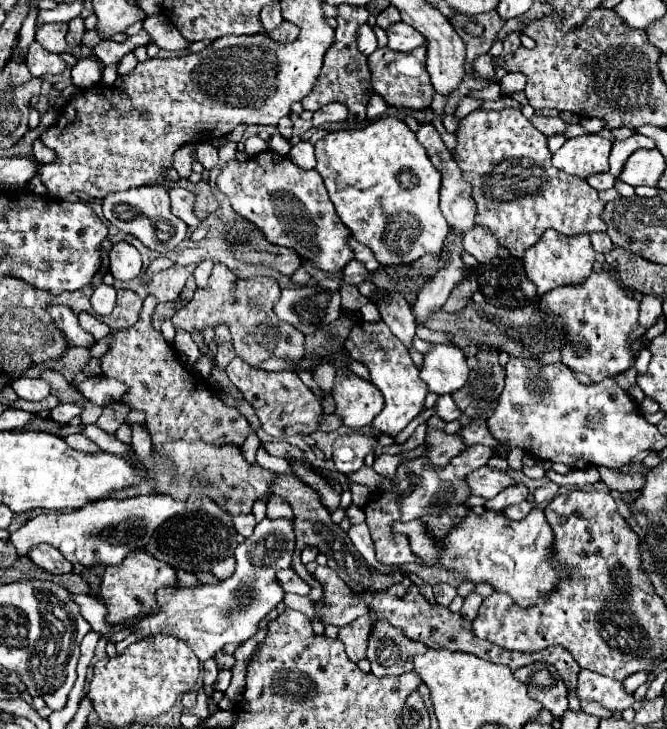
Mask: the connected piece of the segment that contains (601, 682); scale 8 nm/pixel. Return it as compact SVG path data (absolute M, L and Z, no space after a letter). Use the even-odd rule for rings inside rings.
M587 669L579 671L577 693L579 693L579 699L597 701L611 711L622 712L633 705L633 695L625 693L619 681L607 679L603 675L595 675L593 671L587 671Z

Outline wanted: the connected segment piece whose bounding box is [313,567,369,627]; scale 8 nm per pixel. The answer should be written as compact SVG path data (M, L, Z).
M317 567L313 577L323 585L323 607L319 611L321 623L343 627L357 619L359 615L367 615L367 607L359 607L359 603L351 603L355 593L337 577L329 567Z

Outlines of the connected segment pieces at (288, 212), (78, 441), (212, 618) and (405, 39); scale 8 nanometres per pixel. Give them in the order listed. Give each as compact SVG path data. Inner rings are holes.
M265 151L245 163L237 159L227 163L221 169L217 187L229 197L231 207L241 217L259 225L271 243L293 249L301 259L311 261L317 269L337 273L353 259L353 249L347 243L349 231L341 223L327 189L323 187L323 179L319 179L315 169L299 169L289 161L289 157Z
M69 435L69 437L65 437L65 443L69 445L69 447L73 447L75 451L83 451L83 453L91 453L91 455L95 455L95 453L99 453L101 449L91 441L91 439L87 439L85 435Z
M263 519L251 537L237 547L235 573L217 585L201 585L191 589L159 591L159 613L135 621L133 633L147 639L155 635L175 635L183 639L199 657L207 661L227 643L241 645L257 631L257 623L283 601L283 589L275 583L275 571L291 567L295 551L295 531L291 519Z
M401 21L399 23L391 23L385 29L385 33L387 33L387 39L389 39L387 47L393 49L393 51L407 53L407 51L413 51L419 45L425 45L423 35L419 35L411 25L401 23Z

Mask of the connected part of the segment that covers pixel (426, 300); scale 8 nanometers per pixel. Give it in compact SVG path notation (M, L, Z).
M449 227L449 235L453 235L455 239L451 241L447 237L445 243L443 243L443 251L441 251L441 255L447 259L447 265L437 271L437 275L423 287L423 291L419 291L417 303L413 305L417 325L421 325L421 321L425 321L437 309L441 309L443 303L447 301L449 293L453 291L453 287L463 279L463 269L465 269L463 259L461 259L463 231Z

